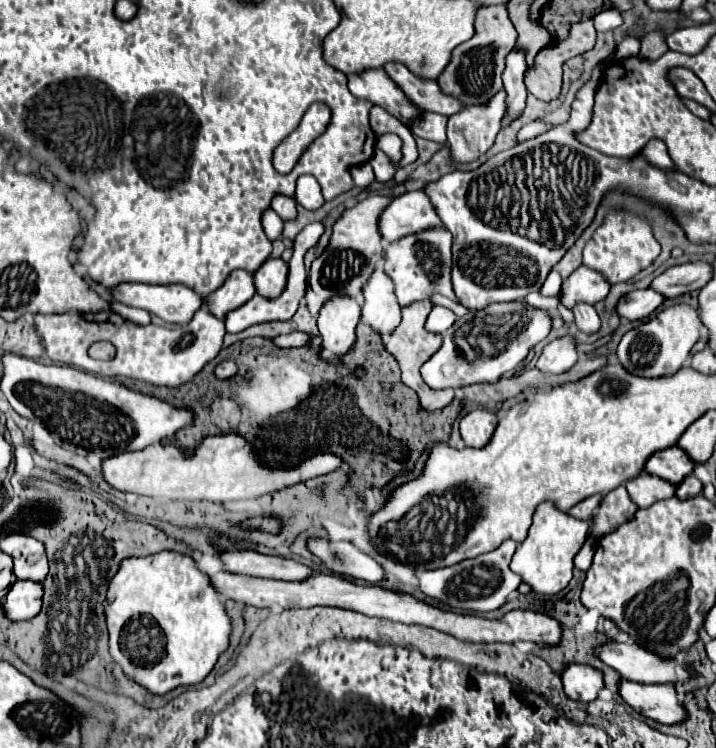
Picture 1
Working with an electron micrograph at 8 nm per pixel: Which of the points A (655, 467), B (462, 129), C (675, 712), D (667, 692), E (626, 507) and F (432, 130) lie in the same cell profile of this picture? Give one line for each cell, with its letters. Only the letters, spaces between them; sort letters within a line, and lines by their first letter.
A
B
C D
E
F

